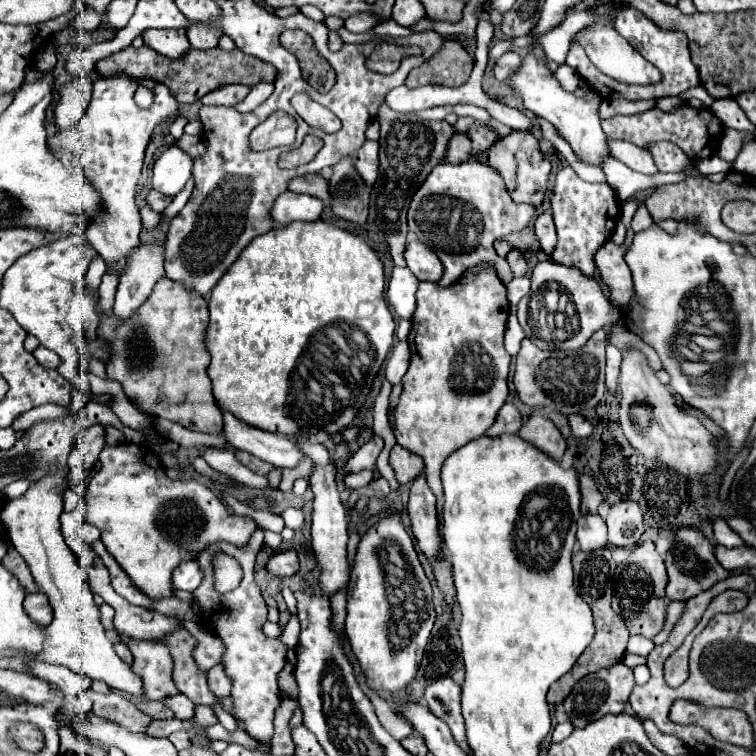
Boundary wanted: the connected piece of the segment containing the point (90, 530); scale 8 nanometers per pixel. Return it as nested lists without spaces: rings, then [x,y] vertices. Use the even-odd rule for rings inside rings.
[[[84,522],[80,528],[78,528],[78,536],[82,538],[82,540],[86,540],[86,542],[94,542],[94,540],[100,540],[100,530],[96,528],[96,526],[92,526],[92,524],[88,524],[88,522]]]

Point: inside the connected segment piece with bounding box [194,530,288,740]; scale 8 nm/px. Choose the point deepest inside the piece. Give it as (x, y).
(252, 660)

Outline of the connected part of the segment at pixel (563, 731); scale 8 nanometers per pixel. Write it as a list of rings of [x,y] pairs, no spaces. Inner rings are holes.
[[[560,720],[560,724],[554,728],[552,732],[552,742],[562,742],[570,732],[572,732],[572,724],[568,720]]]

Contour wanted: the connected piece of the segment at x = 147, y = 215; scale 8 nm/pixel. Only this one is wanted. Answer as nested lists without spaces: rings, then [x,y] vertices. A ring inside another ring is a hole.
[[[147,206],[140,209],[140,215],[143,231],[150,231],[155,228],[159,224],[162,217],[161,213],[154,212]]]

